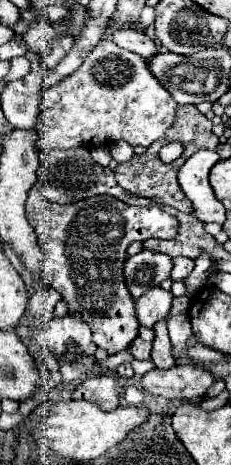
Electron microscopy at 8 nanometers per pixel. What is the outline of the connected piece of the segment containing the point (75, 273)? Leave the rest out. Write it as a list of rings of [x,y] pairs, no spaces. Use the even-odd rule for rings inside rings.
[[[97,196],[71,206],[43,200],[41,206],[43,212],[33,218],[33,226],[45,254],[45,282],[63,296],[71,316],[89,324],[99,348],[105,348],[109,356],[127,350],[139,334],[135,300],[123,278],[127,246],[147,238],[177,238],[179,220],[155,204],[149,208],[129,206],[111,196]]]

